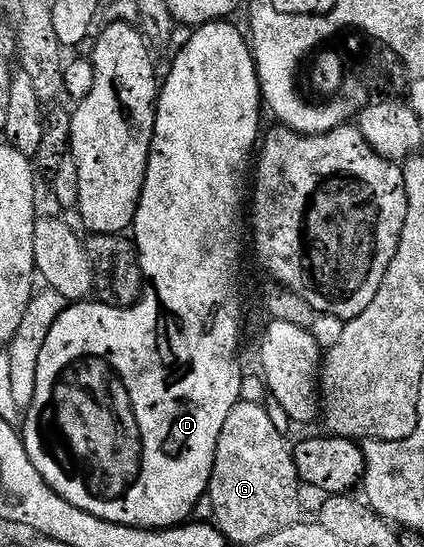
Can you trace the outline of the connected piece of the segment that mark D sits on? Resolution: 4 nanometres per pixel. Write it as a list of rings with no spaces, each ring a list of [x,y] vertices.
[[[219,20],[219,21],[216,21],[216,22],[205,22],[205,23],[204,23],[204,25],[202,25],[202,26],[200,26],[200,27],[197,27],[197,29],[195,29],[195,30],[194,30],[194,31],[193,31],[193,33],[191,33],[191,34],[194,34],[194,35],[192,35],[192,36],[191,36],[191,38],[190,38],[190,39],[188,39],[188,40],[187,40],[187,42],[186,42],[186,43],[184,43],[184,44],[183,44],[183,46],[182,46],[182,51],[180,51],[180,52],[179,52],[179,54],[178,54],[178,55],[176,55],[176,56],[175,56],[175,58],[174,58],[174,63],[172,63],[172,64],[171,64],[171,66],[170,66],[170,71],[168,71],[168,72],[167,72],[167,74],[166,74],[166,78],[165,78],[165,74],[164,74],[164,81],[163,81],[163,82],[162,82],[162,83],[161,83],[161,86],[160,86],[160,93],[159,93],[159,96],[158,96],[158,101],[157,101],[157,103],[156,103],[156,113],[155,113],[155,115],[154,115],[154,139],[153,139],[153,140],[152,140],[152,144],[151,144],[151,145],[150,145],[150,159],[149,159],[149,160],[148,160],[148,168],[147,168],[147,169],[146,169],[146,179],[145,179],[145,180],[144,180],[144,184],[143,184],[143,185],[142,185],[142,195],[141,195],[141,196],[140,196],[140,200],[139,200],[139,201],[138,201],[138,211],[137,211],[137,212],[136,212],[136,216],[135,216],[135,217],[134,217],[134,224],[133,224],[133,227],[132,227],[132,241],[133,241],[133,243],[134,243],[134,245],[135,245],[135,246],[136,246],[136,245],[137,245],[137,244],[139,244],[139,242],[142,242],[142,246],[150,246],[150,262],[158,262],[158,263],[160,263],[160,302],[154,302],[154,298],[147,298],[147,297],[141,297],[141,298],[139,298],[139,299],[138,299],[138,301],[137,301],[137,302],[135,302],[135,303],[134,303],[134,305],[132,305],[132,306],[127,306],[127,307],[126,307],[126,309],[124,309],[124,310],[117,310],[117,309],[116,309],[116,308],[115,308],[115,306],[104,306],[104,305],[101,305],[101,304],[93,304],[93,305],[94,305],[94,306],[86,306],[86,305],[88,305],[88,304],[70,304],[70,305],[67,305],[67,308],[66,308],[66,310],[65,310],[65,311],[64,311],[64,312],[60,312],[60,316],[59,316],[59,317],[58,317],[58,319],[57,319],[57,320],[56,320],[56,324],[52,324],[52,332],[48,332],[48,340],[44,340],[44,348],[43,348],[43,350],[41,350],[41,352],[40,352],[40,364],[36,364],[36,392],[35,392],[35,393],[34,393],[34,395],[33,395],[33,396],[32,396],[32,404],[31,404],[31,405],[30,405],[30,409],[29,409],[29,410],[27,410],[27,411],[25,411],[25,414],[24,414],[24,421],[23,421],[23,422],[22,422],[22,423],[21,423],[21,426],[20,426],[20,435],[21,435],[21,438],[22,438],[22,442],[23,442],[23,444],[24,444],[24,445],[25,445],[25,446],[26,446],[26,450],[27,450],[27,454],[28,454],[28,456],[29,456],[29,457],[30,457],[30,458],[31,458],[31,462],[32,462],[32,464],[33,464],[33,465],[34,465],[34,466],[35,466],[35,468],[36,468],[36,471],[37,471],[37,472],[38,472],[38,473],[39,473],[39,474],[40,474],[40,476],[42,476],[42,477],[43,477],[43,480],[44,480],[44,481],[45,481],[45,482],[46,482],[46,483],[47,483],[47,485],[49,485],[49,486],[50,486],[50,487],[51,487],[51,489],[53,489],[53,490],[54,490],[54,491],[55,491],[55,493],[57,493],[57,494],[58,494],[58,495],[59,495],[59,497],[61,497],[61,498],[62,498],[62,499],[63,499],[63,500],[65,500],[65,502],[67,502],[67,503],[68,503],[68,504],[72,504],[72,505],[73,505],[73,506],[75,506],[75,507],[76,507],[76,508],[80,508],[80,509],[81,509],[81,510],[83,510],[83,511],[84,511],[84,512],[88,512],[88,513],[89,513],[89,514],[91,514],[91,515],[92,515],[92,516],[96,516],[96,517],[97,517],[97,518],[99,518],[99,519],[100,519],[100,520],[104,520],[104,521],[105,521],[105,522],[115,522],[115,523],[116,523],[116,524],[124,524],[124,525],[125,525],[125,526],[141,526],[141,527],[143,527],[143,528],[169,528],[169,527],[171,527],[171,526],[176,526],[176,525],[179,525],[179,524],[182,524],[182,523],[185,523],[185,522],[186,522],[186,521],[187,521],[187,519],[189,519],[189,518],[190,518],[190,517],[191,517],[191,515],[193,515],[193,512],[194,512],[194,507],[195,507],[195,506],[197,506],[197,504],[198,504],[198,501],[199,501],[199,500],[200,500],[200,496],[204,496],[204,495],[205,495],[205,494],[206,494],[206,493],[208,493],[208,491],[209,491],[209,489],[210,489],[210,477],[211,477],[211,476],[212,476],[212,468],[213,468],[213,467],[214,467],[214,457],[215,457],[215,456],[216,456],[216,444],[217,444],[217,443],[218,443],[218,441],[219,441],[219,440],[220,440],[220,432],[221,432],[221,431],[222,431],[222,429],[223,429],[223,428],[224,428],[224,423],[225,423],[225,421],[226,421],[226,420],[228,420],[228,414],[229,414],[229,412],[232,412],[232,408],[234,408],[234,407],[235,407],[235,406],[236,406],[236,404],[237,404],[237,403],[238,403],[238,402],[240,402],[240,401],[241,401],[241,400],[242,400],[242,397],[243,397],[243,394],[242,394],[242,366],[241,366],[241,364],[240,364],[240,322],[241,322],[241,320],[242,320],[242,296],[241,296],[241,294],[240,294],[240,264],[241,264],[241,262],[242,262],[242,238],[241,238],[241,236],[242,236],[242,220],[241,220],[241,218],[242,218],[242,208],[241,208],[241,206],[242,206],[242,190],[243,190],[243,188],[244,188],[244,184],[245,184],[245,182],[246,182],[246,170],[247,170],[247,168],[248,168],[248,162],[249,162],[249,160],[250,160],[250,163],[251,163],[251,160],[252,160],[252,155],[253,155],[253,154],[254,154],[254,153],[255,153],[255,150],[256,150],[256,147],[257,147],[257,146],[258,146],[258,145],[259,145],[259,142],[260,142],[260,130],[259,130],[259,134],[258,134],[258,121],[260,121],[260,120],[261,120],[261,118],[262,118],[262,114],[263,114],[263,115],[264,115],[264,103],[263,103],[263,101],[262,101],[262,93],[261,93],[261,92],[260,92],[260,88],[259,88],[259,87],[258,87],[258,73],[257,73],[257,72],[256,72],[256,68],[255,68],[255,67],[254,67],[254,55],[253,55],[253,53],[252,53],[252,47],[251,47],[251,45],[250,45],[250,43],[249,43],[249,41],[247,41],[247,39],[246,39],[246,38],[245,38],[245,37],[244,37],[244,34],[243,34],[243,31],[242,31],[242,34],[241,34],[241,32],[240,32],[240,31],[238,31],[238,30],[237,30],[237,28],[236,28],[236,27],[234,27],[234,26],[233,26],[233,24],[232,24],[232,23],[233,23],[233,21],[230,21],[230,20]]]

